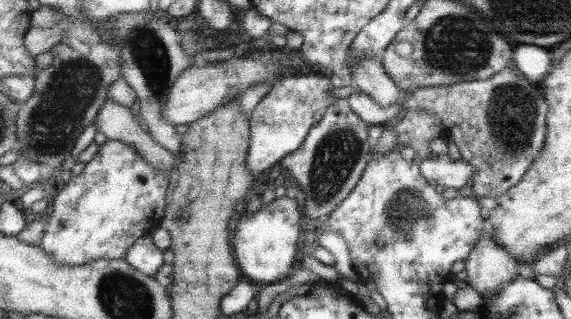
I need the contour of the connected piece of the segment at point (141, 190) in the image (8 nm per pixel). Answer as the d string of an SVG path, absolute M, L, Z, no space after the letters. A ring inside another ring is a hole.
M102 140L102 147L79 175L54 199L49 229L42 243L43 248L59 262L67 265L83 265L107 258L127 259L135 242L150 235L153 228L162 226L168 210L171 176L155 169L141 154L138 147L123 141Z

